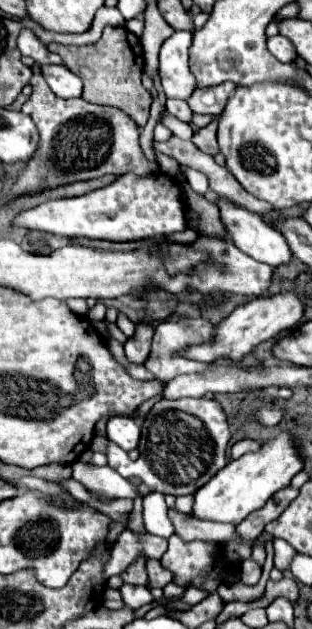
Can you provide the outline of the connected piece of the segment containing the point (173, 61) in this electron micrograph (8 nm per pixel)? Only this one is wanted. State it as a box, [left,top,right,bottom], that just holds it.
[159,30,195,100]

